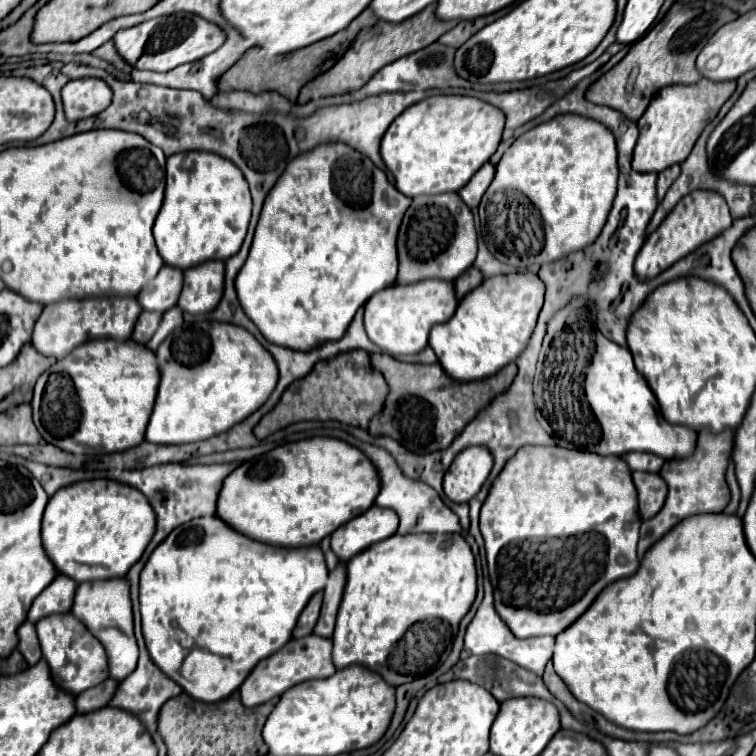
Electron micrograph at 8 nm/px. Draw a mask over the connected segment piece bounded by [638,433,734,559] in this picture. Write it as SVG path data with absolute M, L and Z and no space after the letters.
M700 433L698 447L692 457L664 463L660 477L668 483L668 497L656 517L642 521L640 543L638 543L640 559L656 541L660 541L660 537L664 537L682 519L698 515L698 513L722 513L724 511L724 507L730 501L730 489L726 485L724 473L726 473L730 451L732 451L732 437L734 433L724 433L724 437L712 437L712 433Z

